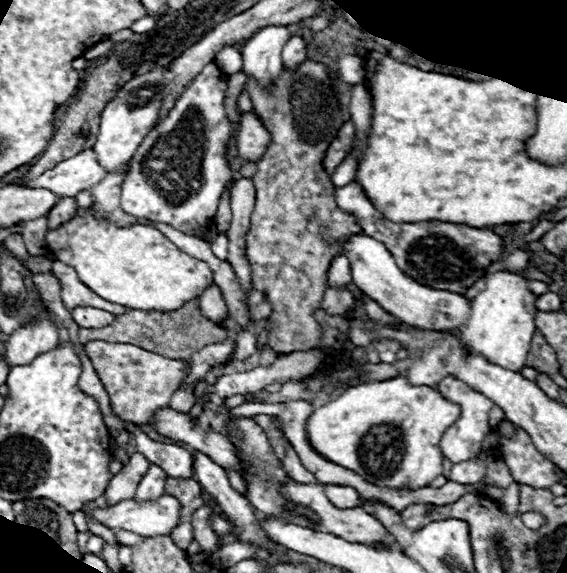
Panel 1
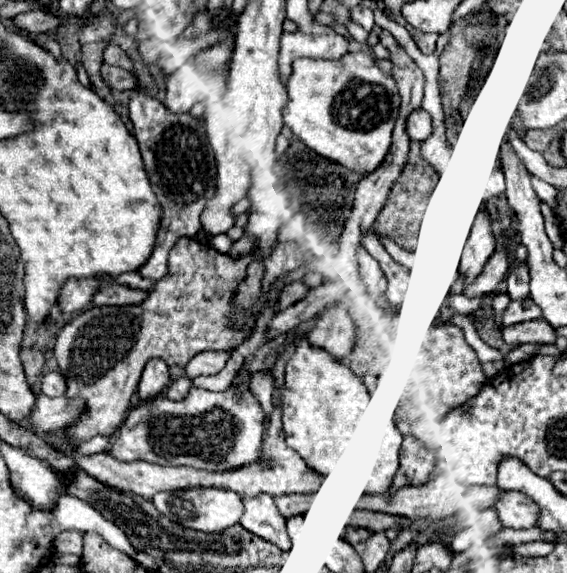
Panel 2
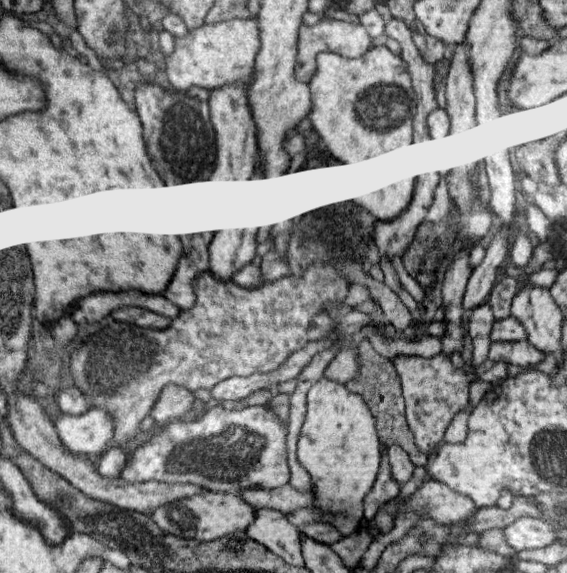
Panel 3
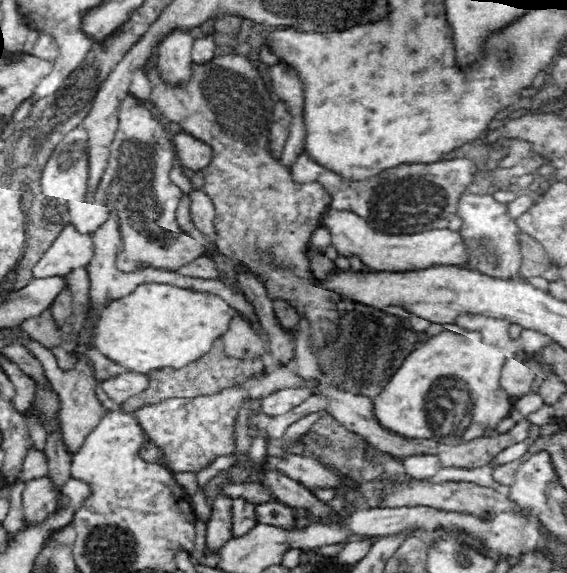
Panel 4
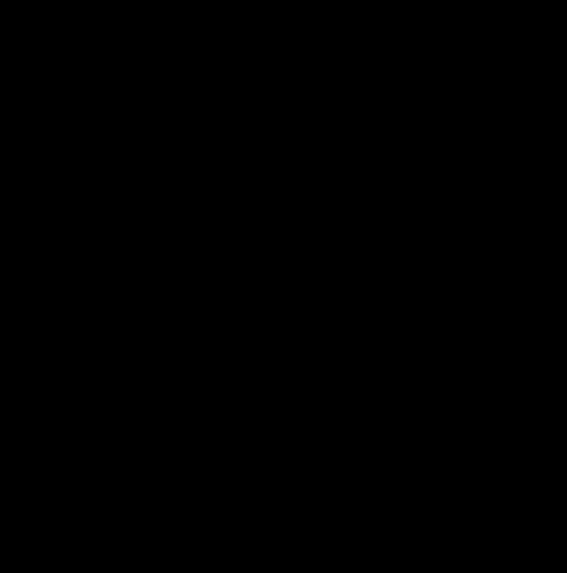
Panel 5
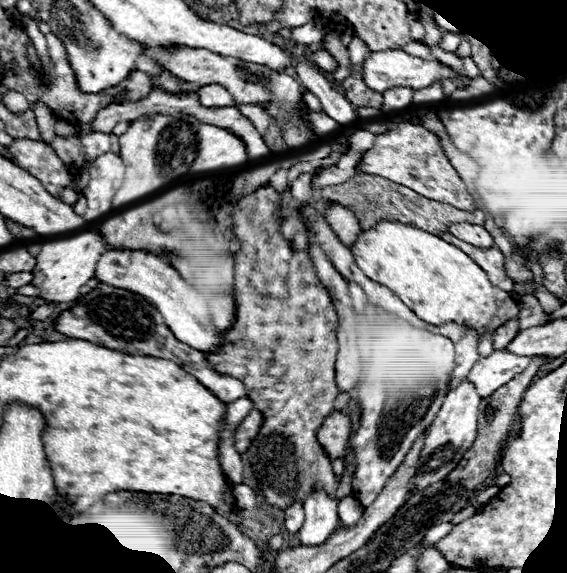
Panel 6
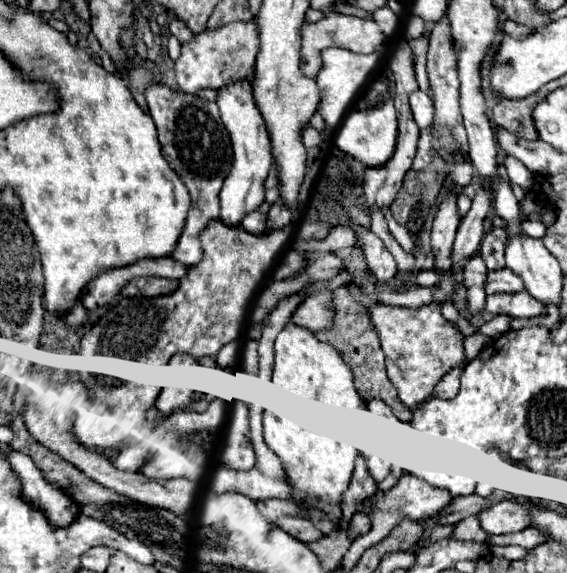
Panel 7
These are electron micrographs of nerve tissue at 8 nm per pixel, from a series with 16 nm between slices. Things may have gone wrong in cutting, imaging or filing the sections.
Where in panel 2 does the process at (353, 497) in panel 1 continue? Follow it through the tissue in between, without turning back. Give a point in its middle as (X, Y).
(419, 123)

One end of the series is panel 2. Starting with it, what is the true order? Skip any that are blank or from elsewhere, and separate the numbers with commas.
2, 4, 7, 3, 6, 1

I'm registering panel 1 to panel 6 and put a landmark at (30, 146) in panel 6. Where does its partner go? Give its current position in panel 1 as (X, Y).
(533, 480)

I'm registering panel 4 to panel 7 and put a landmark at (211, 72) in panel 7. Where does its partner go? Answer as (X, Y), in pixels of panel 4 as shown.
(476, 230)

